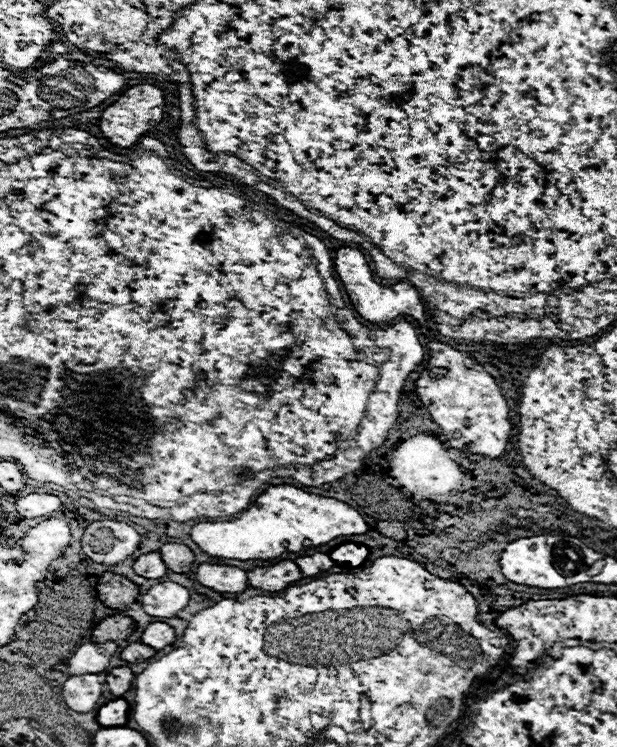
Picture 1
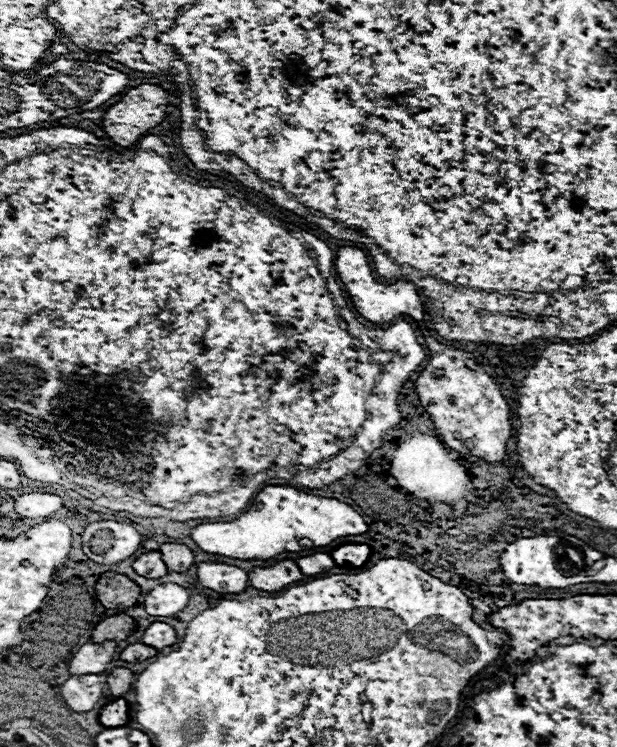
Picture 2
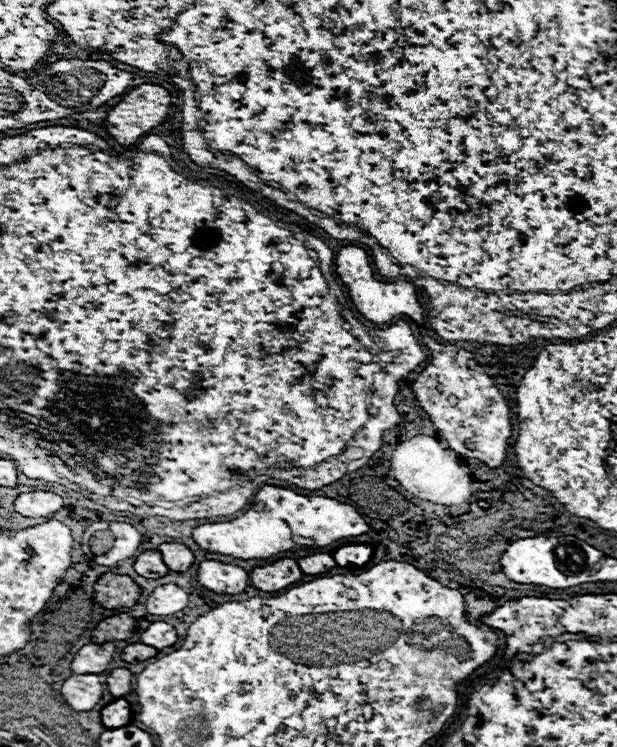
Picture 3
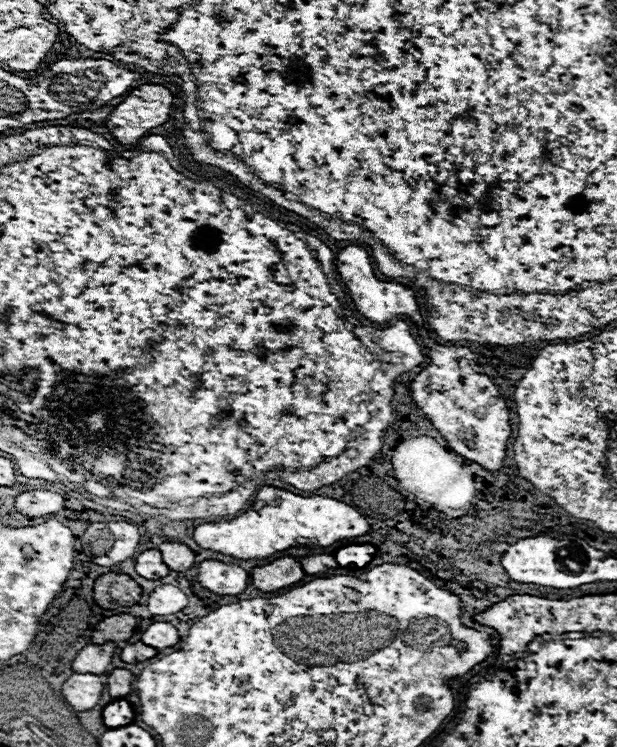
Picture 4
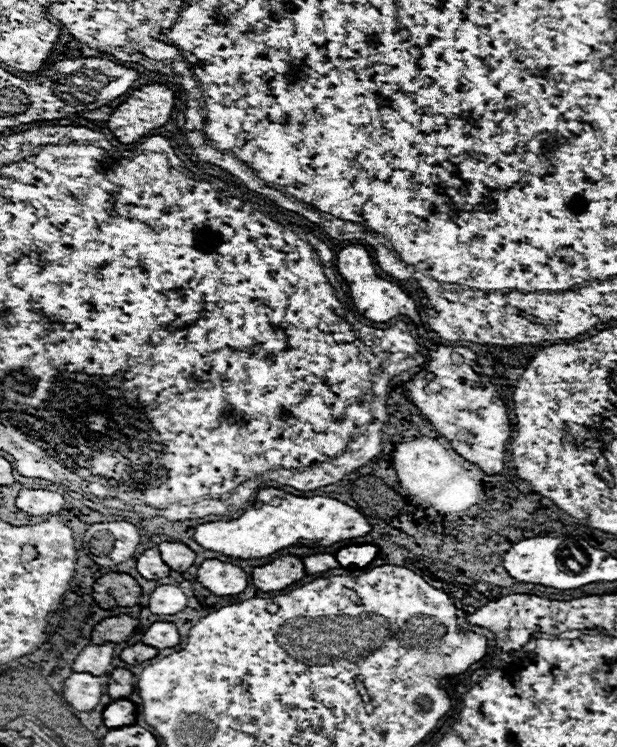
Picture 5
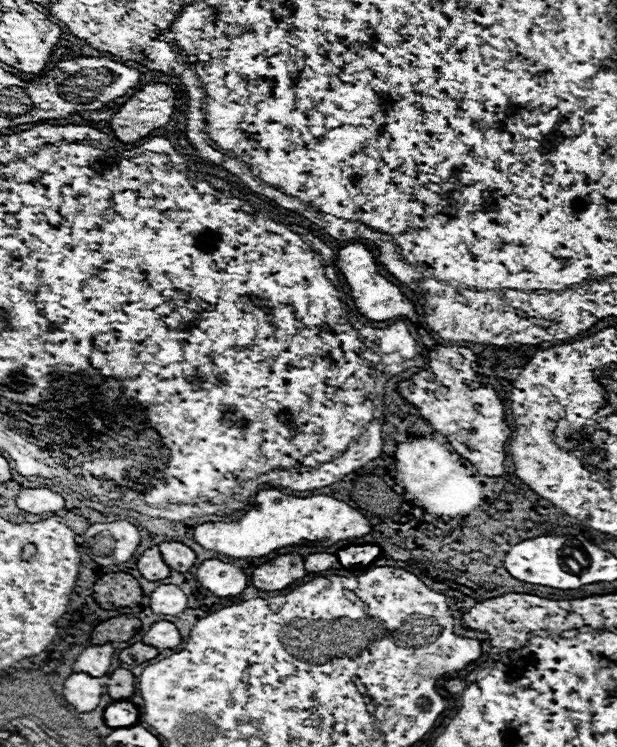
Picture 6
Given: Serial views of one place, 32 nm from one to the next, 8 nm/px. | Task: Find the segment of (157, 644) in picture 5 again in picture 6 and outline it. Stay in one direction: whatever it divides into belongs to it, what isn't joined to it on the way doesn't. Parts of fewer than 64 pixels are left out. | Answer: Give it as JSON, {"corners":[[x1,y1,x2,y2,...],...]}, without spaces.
{"corners":[[156,622,150,626,150,630,142,638,144,644,152,644,158,650,176,648,182,644,182,636,178,628,172,622]]}

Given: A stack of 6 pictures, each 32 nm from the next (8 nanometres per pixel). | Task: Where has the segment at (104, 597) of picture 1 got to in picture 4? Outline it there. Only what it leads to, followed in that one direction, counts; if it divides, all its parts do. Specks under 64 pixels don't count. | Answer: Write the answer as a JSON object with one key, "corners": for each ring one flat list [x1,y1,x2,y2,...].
{"corners":[[108,572,100,576,94,584,94,600,100,608,114,610,120,606,138,604,142,588,128,574]]}

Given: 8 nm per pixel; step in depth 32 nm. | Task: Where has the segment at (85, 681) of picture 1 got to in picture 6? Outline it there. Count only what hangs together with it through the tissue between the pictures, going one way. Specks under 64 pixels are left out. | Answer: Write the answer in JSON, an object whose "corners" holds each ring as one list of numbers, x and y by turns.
{"corners":[[74,672,64,682,64,698,78,712,92,712,98,706,102,694,104,686,100,684,100,678,90,678,86,674]]}

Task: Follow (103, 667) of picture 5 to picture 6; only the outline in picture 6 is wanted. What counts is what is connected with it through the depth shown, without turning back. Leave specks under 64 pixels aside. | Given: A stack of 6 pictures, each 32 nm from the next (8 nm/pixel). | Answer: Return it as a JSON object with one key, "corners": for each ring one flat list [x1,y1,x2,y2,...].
{"corners":[[110,642,104,646,90,646,76,658,76,662,72,664,72,670,100,678,108,674,112,654,114,654,114,646]]}

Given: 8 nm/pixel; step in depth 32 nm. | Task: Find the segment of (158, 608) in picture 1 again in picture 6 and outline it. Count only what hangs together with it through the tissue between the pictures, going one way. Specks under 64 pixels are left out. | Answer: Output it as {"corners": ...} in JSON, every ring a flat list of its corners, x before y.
{"corners":[[162,584,150,594,150,608,156,614,178,616,186,610,186,594,174,584]]}

